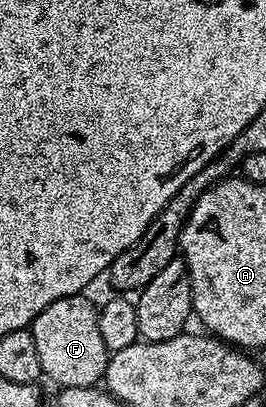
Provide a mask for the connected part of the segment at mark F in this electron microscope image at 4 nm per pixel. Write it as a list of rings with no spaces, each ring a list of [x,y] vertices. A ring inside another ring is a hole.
[[[80,293],[53,301],[29,328],[33,341],[37,341],[37,357],[41,357],[43,375],[59,383],[60,388],[93,387],[107,374],[109,352],[105,341],[101,341],[99,313],[96,304],[91,304],[87,297]]]

